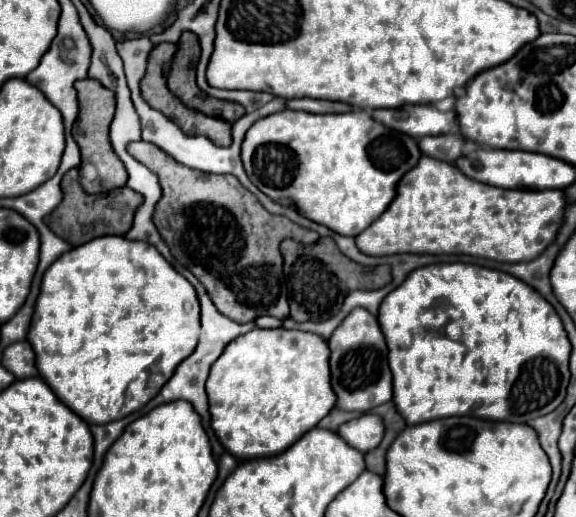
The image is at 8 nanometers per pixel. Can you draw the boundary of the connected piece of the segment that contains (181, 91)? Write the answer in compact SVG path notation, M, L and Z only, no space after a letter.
M184 32L176 46L178 46L178 50L174 54L170 74L166 80L170 92L176 98L180 98L184 106L198 110L206 116L222 118L230 124L236 122L238 118L242 118L246 114L246 110L242 106L238 106L236 102L222 102L222 100L210 98L208 94L202 94L202 90L198 90L196 78L194 78L196 62L200 58L200 46L198 46L196 34Z

